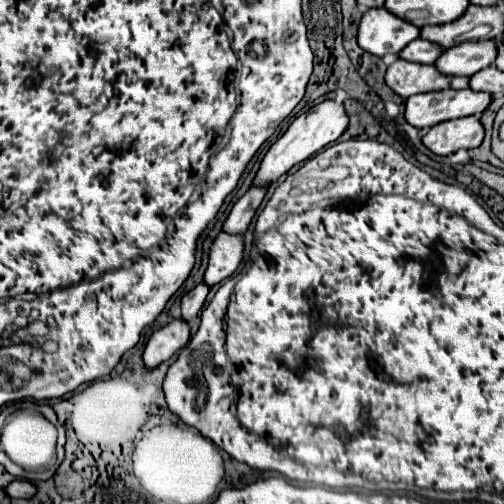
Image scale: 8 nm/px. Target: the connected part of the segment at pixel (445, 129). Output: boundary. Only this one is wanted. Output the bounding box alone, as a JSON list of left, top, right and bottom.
[422,116,484,156]

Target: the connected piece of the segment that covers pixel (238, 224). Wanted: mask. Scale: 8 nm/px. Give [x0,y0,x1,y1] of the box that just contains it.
[224,188,266,234]

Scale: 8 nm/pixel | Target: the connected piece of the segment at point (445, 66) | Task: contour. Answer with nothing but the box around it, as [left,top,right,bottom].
[434,38,500,76]

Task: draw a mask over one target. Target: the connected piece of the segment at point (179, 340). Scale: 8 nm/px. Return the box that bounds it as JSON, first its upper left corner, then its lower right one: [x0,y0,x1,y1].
[142,320,190,370]

